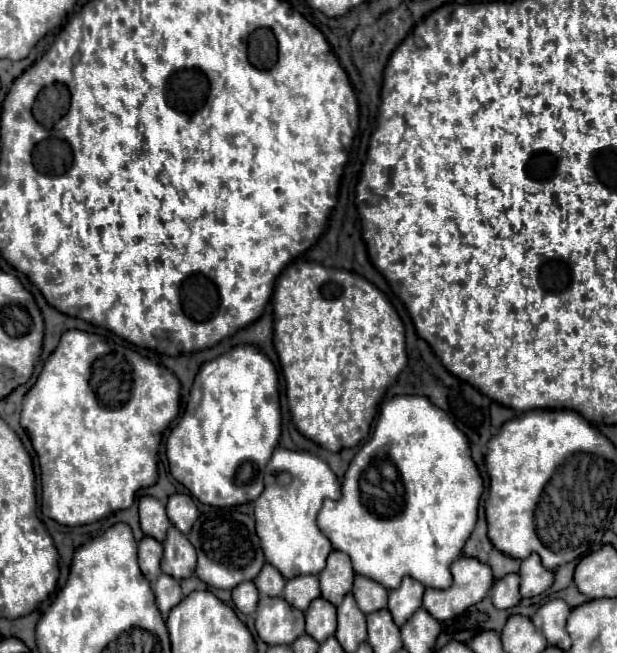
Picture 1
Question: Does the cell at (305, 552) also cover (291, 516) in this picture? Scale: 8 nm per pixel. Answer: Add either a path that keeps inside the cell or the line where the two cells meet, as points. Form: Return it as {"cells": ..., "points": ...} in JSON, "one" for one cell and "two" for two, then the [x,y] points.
{"cells":"one","points":[[298,534]]}

